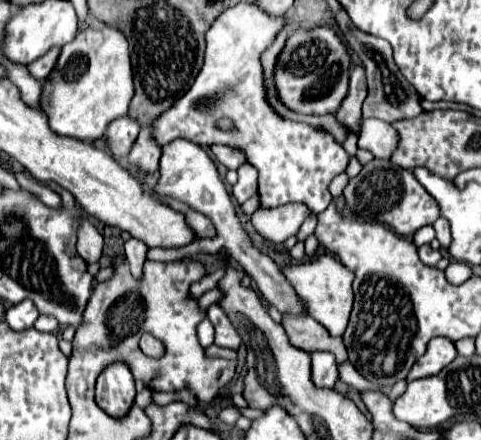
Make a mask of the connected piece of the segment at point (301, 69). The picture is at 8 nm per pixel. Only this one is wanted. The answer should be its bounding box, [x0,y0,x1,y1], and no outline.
[275,27,349,115]

